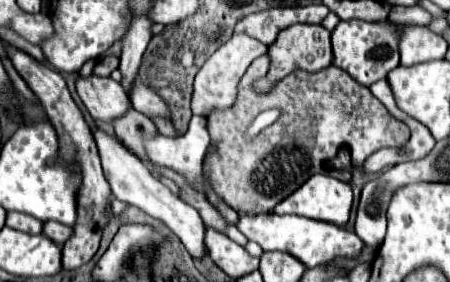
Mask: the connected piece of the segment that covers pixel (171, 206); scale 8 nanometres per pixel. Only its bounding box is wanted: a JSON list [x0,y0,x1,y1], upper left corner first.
[94,128,208,260]

